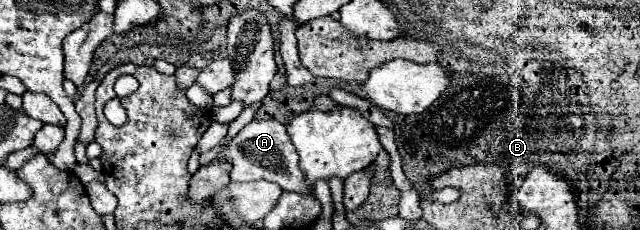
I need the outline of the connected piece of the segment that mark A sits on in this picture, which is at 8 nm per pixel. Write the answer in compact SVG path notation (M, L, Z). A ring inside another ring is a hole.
M276 119L270 121L250 121L220 155L232 163L232 181L258 181L266 179L278 183L284 191L294 193L312 193L314 189L306 183L306 175L298 169L298 153L286 133L286 127Z

